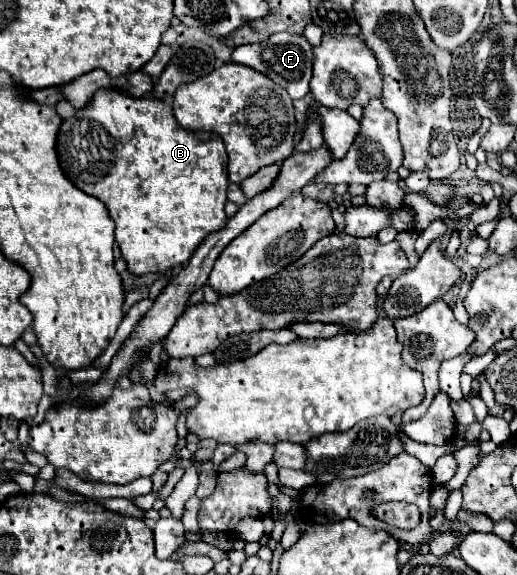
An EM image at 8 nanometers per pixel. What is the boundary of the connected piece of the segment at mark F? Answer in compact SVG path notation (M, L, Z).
M279 32L279 34L273 34L267 42L237 46L233 50L231 60L237 64L245 64L249 68L255 68L257 72L269 76L275 84L285 88L293 100L301 100L309 94L313 54L311 54L311 46L305 40L305 36L293 36L287 32Z

